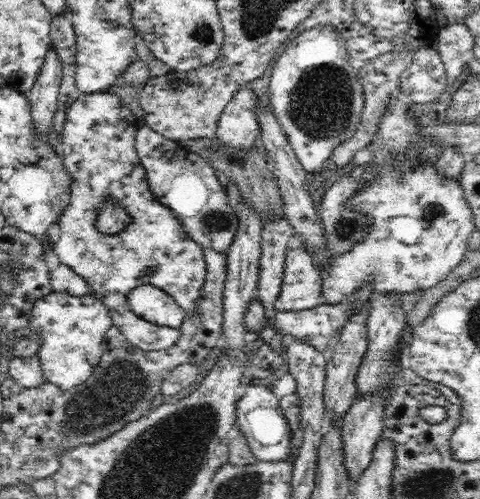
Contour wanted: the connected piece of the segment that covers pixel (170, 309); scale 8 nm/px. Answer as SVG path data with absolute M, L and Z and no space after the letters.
M151 284L140 285L127 294L129 309L140 318L157 326L178 328L185 310L166 291Z

